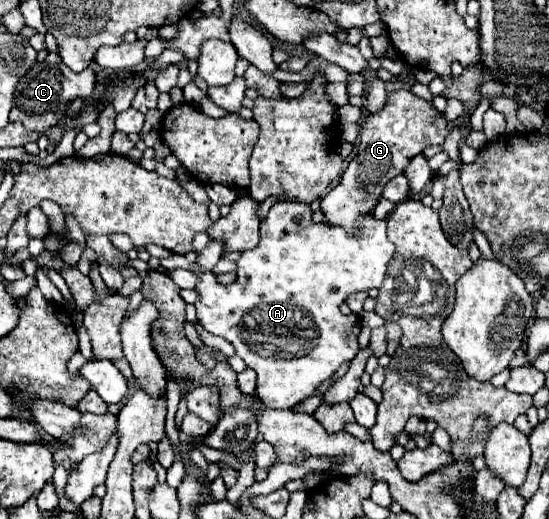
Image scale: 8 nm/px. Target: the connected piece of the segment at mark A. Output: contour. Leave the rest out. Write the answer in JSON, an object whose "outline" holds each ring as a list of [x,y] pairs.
{"outline":[[[281,201],[281,203],[275,203],[275,205],[269,209],[267,217],[261,221],[261,241],[259,241],[259,245],[253,247],[253,249],[241,251],[241,257],[237,259],[237,279],[235,279],[231,285],[221,285],[221,283],[217,281],[217,275],[215,275],[213,271],[205,271],[205,269],[201,269],[197,263],[187,261],[185,255],[177,255],[177,253],[175,253],[175,255],[171,255],[171,257],[167,257],[167,259],[161,259],[161,265],[167,267],[167,269],[177,269],[177,267],[189,269],[189,271],[193,271],[193,273],[199,277],[195,289],[199,291],[201,301],[195,303],[195,307],[197,307],[197,319],[199,319],[199,323],[203,325],[203,329],[209,331],[209,333],[213,333],[213,335],[219,335],[219,337],[227,339],[227,341],[235,347],[237,355],[245,361],[245,365],[251,367],[251,369],[257,373],[257,397],[263,401],[263,405],[267,405],[267,407],[271,407],[271,409],[293,409],[297,403],[301,403],[303,399],[311,397],[311,395],[319,389],[319,385],[321,385],[323,381],[331,379],[331,377],[339,371],[339,367],[341,367],[345,361],[351,361],[351,359],[359,353],[357,337],[359,337],[361,321],[359,321],[357,315],[343,315],[343,313],[339,311],[339,305],[345,301],[345,297],[347,297],[349,293],[377,289],[377,287],[383,283],[387,263],[389,263],[389,259],[393,257],[393,253],[395,253],[393,243],[391,243],[391,241],[387,239],[387,235],[385,235],[385,227],[387,227],[385,219],[375,219],[373,215],[359,215],[359,217],[357,217],[357,235],[353,237],[353,235],[349,235],[343,227],[333,227],[333,225],[325,225],[325,223],[313,223],[313,211],[311,211],[311,207],[309,207],[307,203],[289,203],[289,201]]]}

